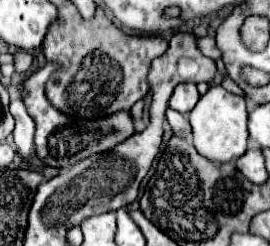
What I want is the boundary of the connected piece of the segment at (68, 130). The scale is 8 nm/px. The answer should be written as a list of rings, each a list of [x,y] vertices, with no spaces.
[[[47,62],[43,68],[33,72],[23,82],[23,90],[21,90],[21,96],[25,98],[25,106],[29,110],[29,116],[35,120],[35,126],[37,126],[37,130],[35,130],[35,152],[37,152],[41,162],[45,162],[47,166],[53,166],[53,168],[65,168],[65,166],[77,164],[79,160],[87,158],[89,154],[99,154],[99,152],[111,150],[113,146],[117,146],[119,142],[123,142],[125,138],[129,138],[135,132],[133,130],[135,128],[133,118],[125,110],[109,114],[105,118],[95,118],[91,122],[69,118],[67,114],[57,110],[45,98],[45,84],[57,70],[59,70],[57,62]]]

